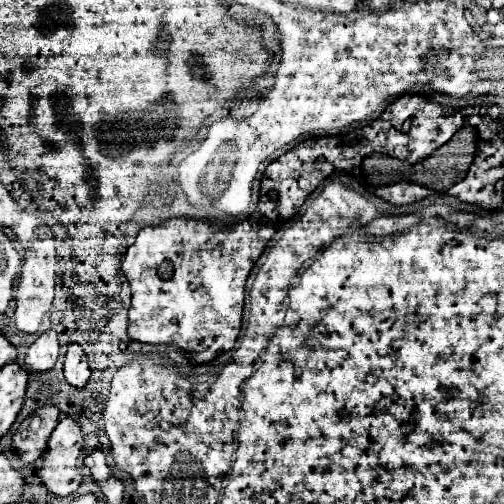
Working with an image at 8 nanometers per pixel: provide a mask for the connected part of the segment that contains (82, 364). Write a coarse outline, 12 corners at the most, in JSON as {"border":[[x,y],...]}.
{"border":[[69,344],[63,372],[71,386],[83,388],[91,370],[79,344]]}

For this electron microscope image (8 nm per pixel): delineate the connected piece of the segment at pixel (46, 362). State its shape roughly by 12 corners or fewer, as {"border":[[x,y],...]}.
{"border":[[55,330],[43,332],[27,350],[29,372],[45,372],[59,358]]}

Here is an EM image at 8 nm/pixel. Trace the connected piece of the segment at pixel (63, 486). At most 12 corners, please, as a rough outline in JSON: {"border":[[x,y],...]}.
{"border":[[63,416],[39,478],[55,496],[81,486],[83,430]]}

